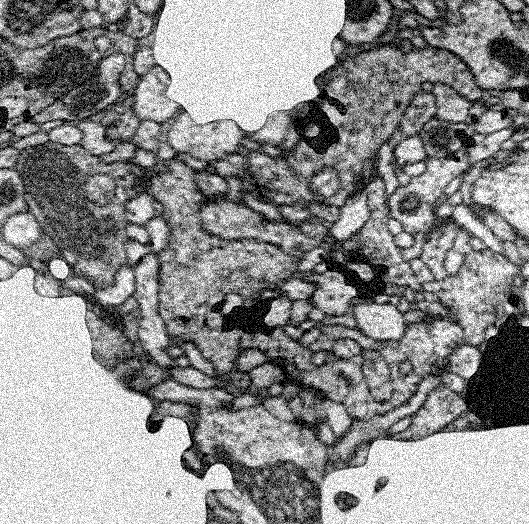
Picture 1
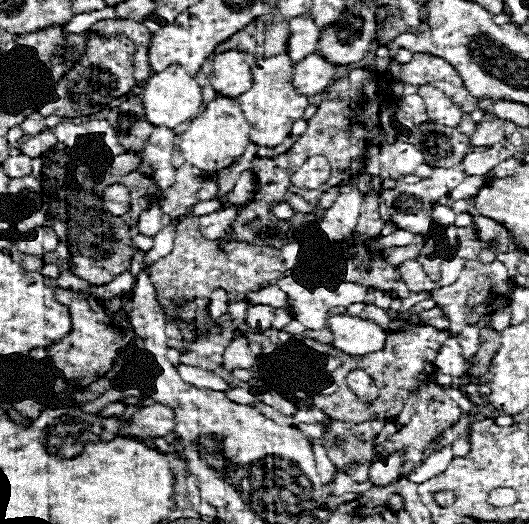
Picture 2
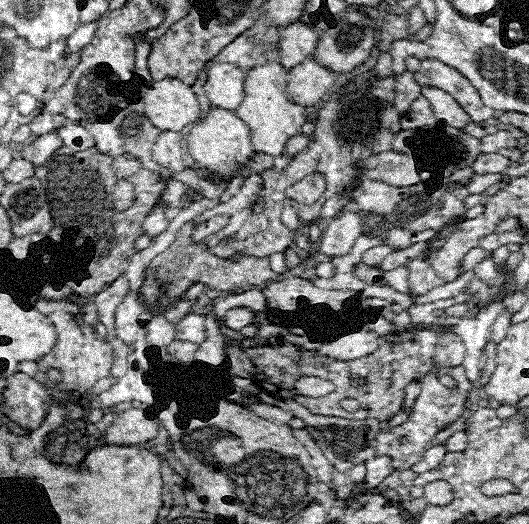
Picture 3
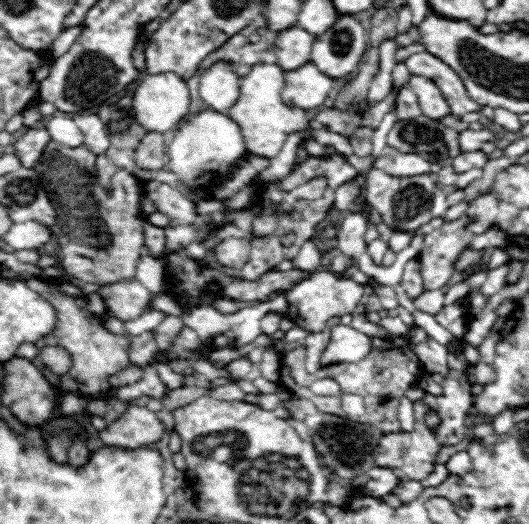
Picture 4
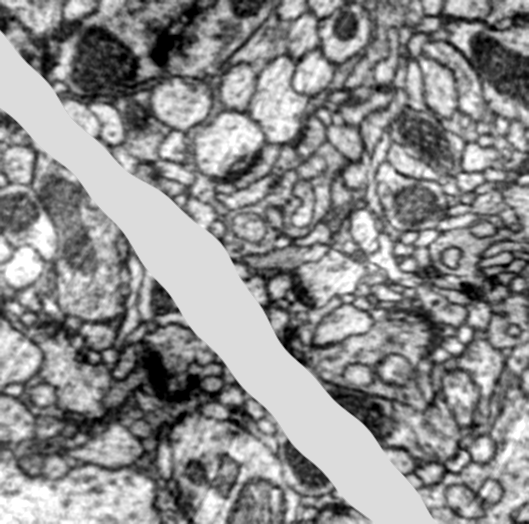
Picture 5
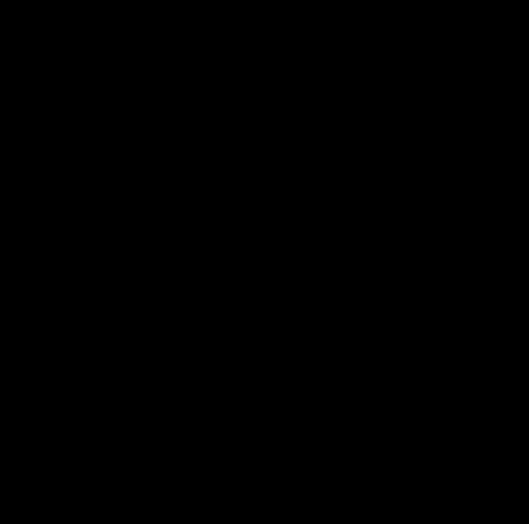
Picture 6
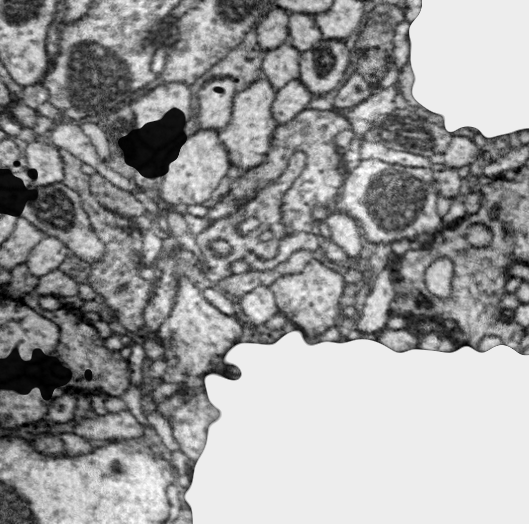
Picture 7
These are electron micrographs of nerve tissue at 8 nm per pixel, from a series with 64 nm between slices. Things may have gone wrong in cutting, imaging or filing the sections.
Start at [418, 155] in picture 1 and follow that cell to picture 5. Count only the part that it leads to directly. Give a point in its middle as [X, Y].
[414, 168]

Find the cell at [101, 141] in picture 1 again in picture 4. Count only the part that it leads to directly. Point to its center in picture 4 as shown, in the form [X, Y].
[93, 126]

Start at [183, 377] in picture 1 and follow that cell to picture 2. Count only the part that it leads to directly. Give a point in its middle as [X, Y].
[201, 377]

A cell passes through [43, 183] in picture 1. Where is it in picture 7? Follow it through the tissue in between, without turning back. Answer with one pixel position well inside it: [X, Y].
[117, 275]

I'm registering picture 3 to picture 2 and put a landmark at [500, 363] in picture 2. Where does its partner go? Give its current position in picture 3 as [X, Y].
[505, 356]

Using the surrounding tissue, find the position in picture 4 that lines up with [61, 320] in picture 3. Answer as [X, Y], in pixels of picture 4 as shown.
[64, 299]

